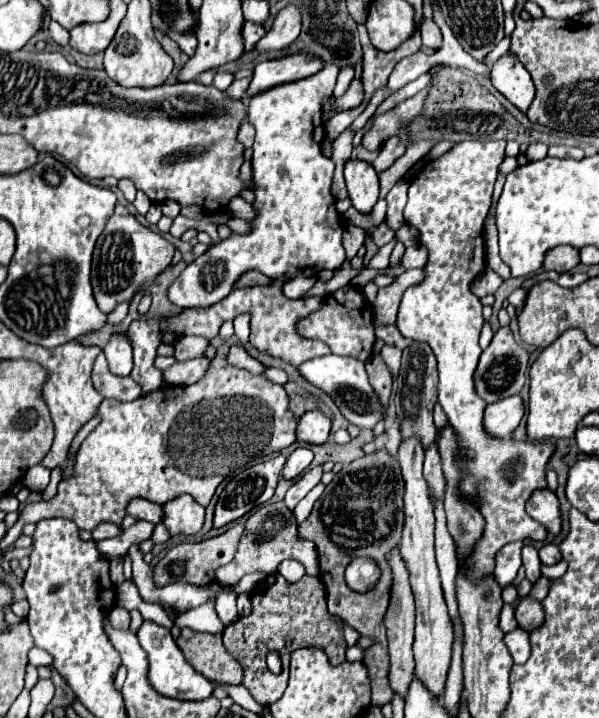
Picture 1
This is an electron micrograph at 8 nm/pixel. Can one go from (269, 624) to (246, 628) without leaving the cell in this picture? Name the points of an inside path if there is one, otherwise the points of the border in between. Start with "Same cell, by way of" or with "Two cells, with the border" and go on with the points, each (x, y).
Same cell, by way of (258, 629)

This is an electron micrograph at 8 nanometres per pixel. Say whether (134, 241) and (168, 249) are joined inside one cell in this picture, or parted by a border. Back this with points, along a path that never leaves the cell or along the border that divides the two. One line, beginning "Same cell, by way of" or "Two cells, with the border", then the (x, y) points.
Same cell, by way of (151, 242)

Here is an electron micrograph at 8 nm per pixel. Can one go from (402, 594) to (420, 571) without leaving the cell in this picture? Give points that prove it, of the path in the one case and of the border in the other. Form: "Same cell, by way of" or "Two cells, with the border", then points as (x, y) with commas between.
Two cells, with the border (400, 545), (401, 556), (409, 569), (411, 586), (415, 595), (415, 606), (417, 608), (415, 642), (412, 647), (415, 661), (413, 673)

